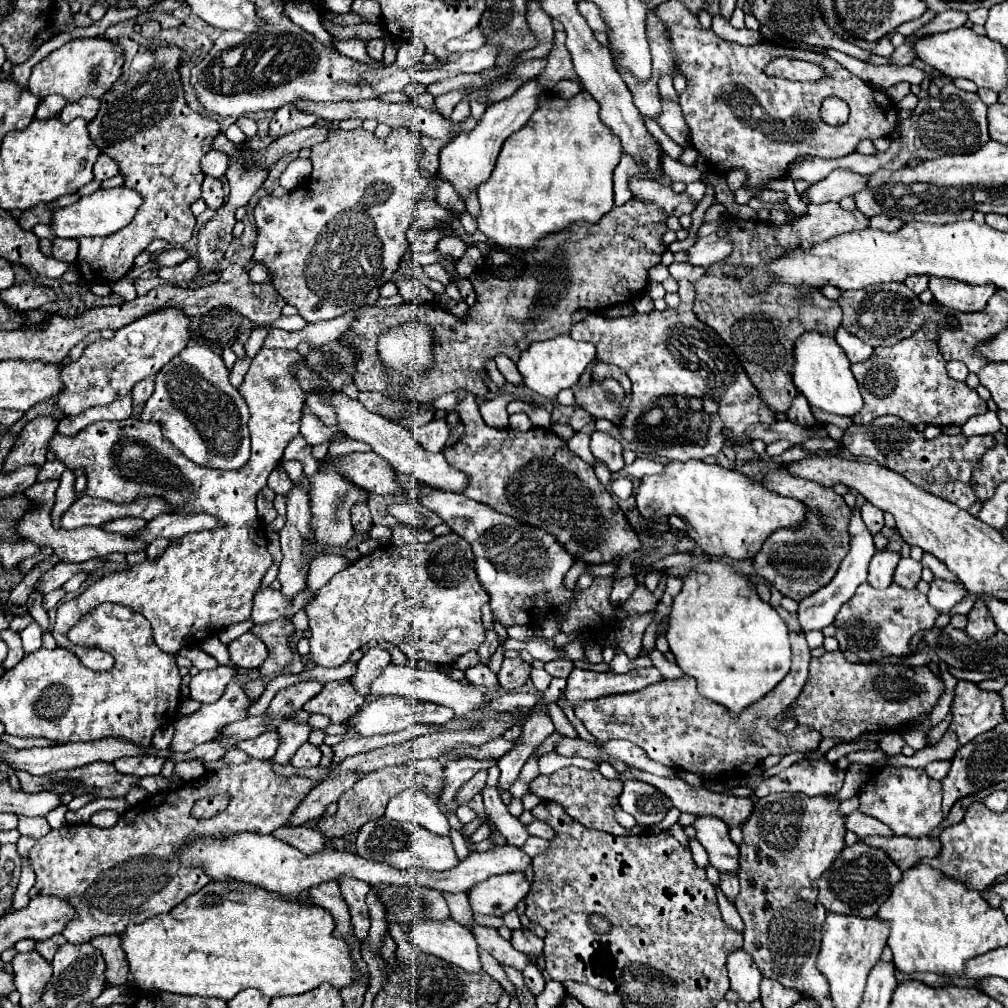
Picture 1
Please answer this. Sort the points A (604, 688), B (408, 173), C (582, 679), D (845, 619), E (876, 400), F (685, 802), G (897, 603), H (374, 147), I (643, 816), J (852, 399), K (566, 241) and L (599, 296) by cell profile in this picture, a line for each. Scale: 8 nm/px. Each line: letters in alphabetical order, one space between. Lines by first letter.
A C
B H
D G
E
F
I
J
K L

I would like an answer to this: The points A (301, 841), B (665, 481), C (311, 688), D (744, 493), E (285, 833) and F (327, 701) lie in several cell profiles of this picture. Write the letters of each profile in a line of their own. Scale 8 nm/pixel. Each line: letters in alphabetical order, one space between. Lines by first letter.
A E
B D
C
F

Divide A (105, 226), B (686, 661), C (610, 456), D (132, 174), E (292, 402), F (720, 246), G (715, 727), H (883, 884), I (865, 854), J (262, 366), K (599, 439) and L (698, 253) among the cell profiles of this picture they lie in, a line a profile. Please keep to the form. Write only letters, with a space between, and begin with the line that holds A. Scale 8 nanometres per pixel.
A
B
C K
D
E J
F L
G
H I

